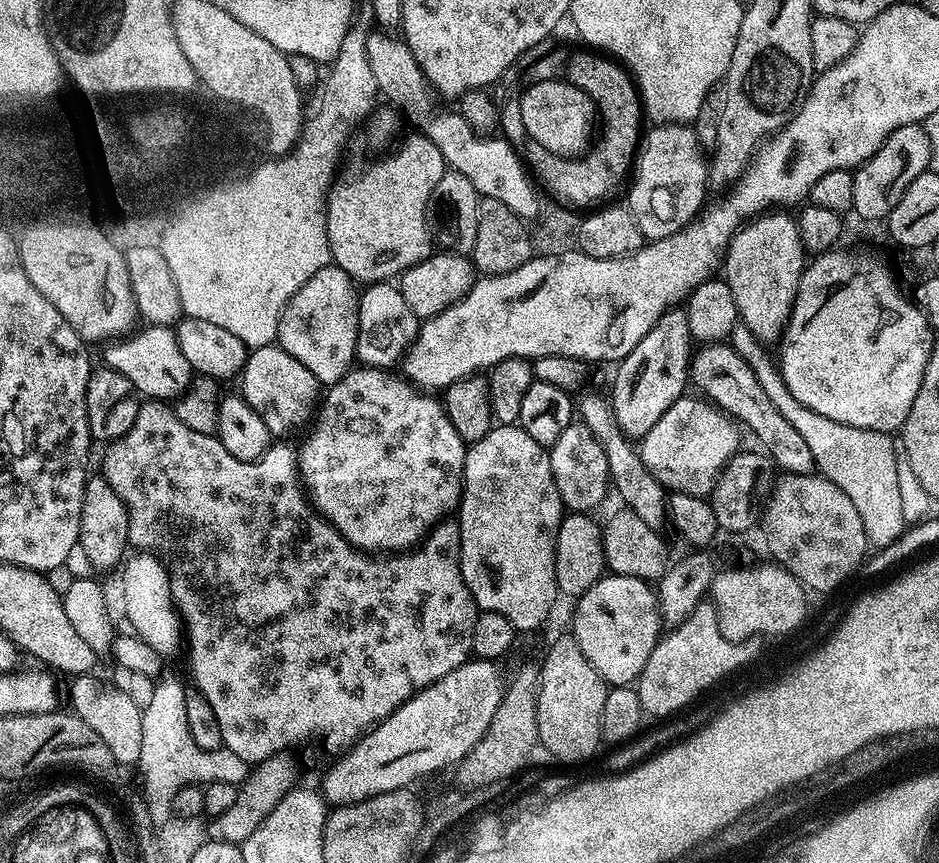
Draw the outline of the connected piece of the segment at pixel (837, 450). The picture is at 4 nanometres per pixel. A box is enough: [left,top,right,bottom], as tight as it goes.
[730,324,894,500]

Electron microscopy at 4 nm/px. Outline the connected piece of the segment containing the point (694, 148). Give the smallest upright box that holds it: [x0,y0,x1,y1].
[627,124,710,241]

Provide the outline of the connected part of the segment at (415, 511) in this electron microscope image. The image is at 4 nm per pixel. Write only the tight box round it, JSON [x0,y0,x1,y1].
[298,367,464,554]

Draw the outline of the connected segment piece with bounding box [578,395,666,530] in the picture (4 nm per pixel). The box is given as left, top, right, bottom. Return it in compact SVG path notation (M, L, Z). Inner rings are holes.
M581 395L581 400L578 400L579 419L586 426L590 426L590 432L606 450L608 478L614 492L620 495L620 500L624 503L621 505L627 511L638 514L638 518L642 518L646 526L657 530L663 529L663 524L666 524L666 490L656 481L654 474L646 470L637 445L621 431L612 413L611 403L605 397L603 400L600 396L583 396Z

